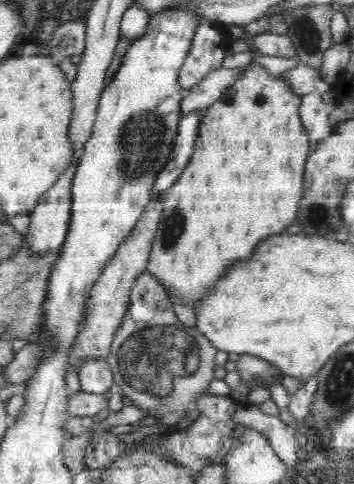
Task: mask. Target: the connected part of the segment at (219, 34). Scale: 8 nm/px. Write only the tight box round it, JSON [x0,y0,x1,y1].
[179,17,234,92]

